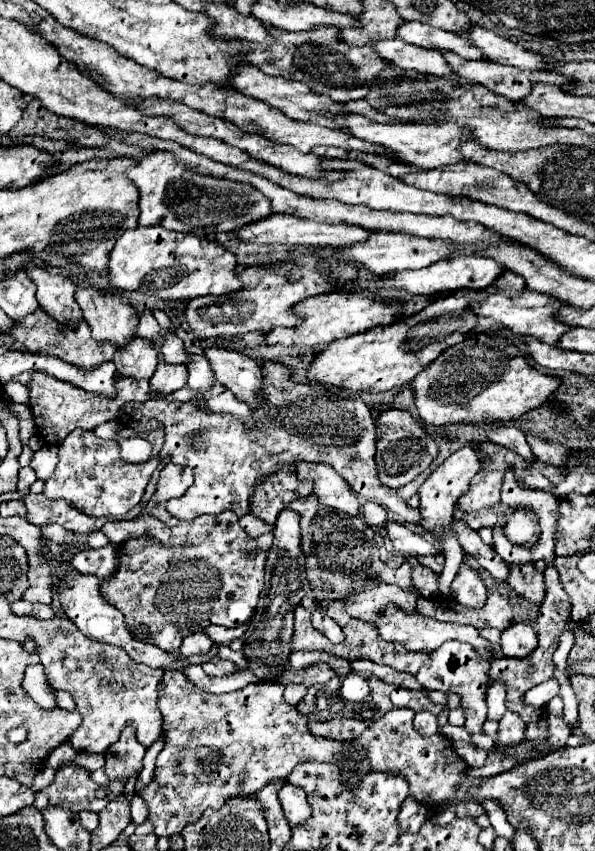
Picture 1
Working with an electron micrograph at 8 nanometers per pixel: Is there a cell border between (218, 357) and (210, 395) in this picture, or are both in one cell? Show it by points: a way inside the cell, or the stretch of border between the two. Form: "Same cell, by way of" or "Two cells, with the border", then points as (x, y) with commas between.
Two cells, with the border (215, 381), (219, 381), (221, 382), (221, 384), (224, 384), (231, 392), (233, 392), (233, 394), (239, 400), (246, 402), (252, 408), (252, 410)

